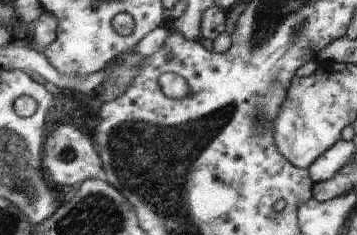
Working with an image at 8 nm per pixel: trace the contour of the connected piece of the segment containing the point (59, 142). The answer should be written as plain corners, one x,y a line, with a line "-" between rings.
59,124
55,132
45,140
43,149
43,171
53,184
72,186
89,179
106,180
105,169
101,166
101,158
97,155
93,138
88,138
71,124

